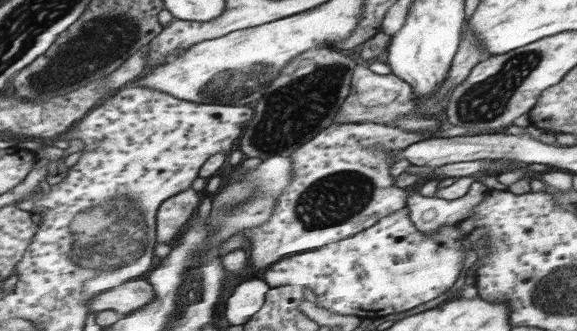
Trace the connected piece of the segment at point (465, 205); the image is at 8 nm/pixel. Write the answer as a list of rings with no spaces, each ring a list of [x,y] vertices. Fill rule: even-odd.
[[[479,182],[470,184],[470,190],[462,197],[445,200],[437,197],[425,197],[419,193],[407,196],[407,212],[415,228],[429,236],[445,225],[459,223],[469,215],[469,209],[479,204],[488,189]]]

